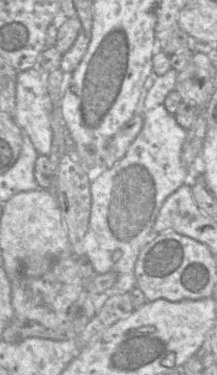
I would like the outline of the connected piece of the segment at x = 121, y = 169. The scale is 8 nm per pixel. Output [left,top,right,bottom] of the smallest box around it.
[84,70,188,313]

